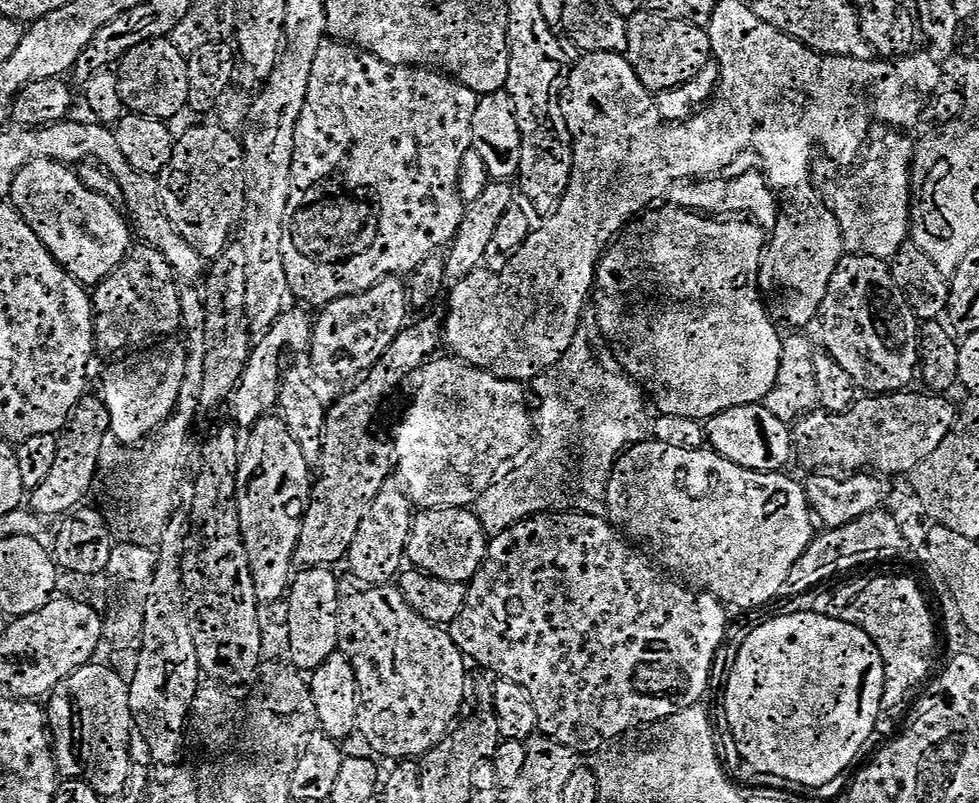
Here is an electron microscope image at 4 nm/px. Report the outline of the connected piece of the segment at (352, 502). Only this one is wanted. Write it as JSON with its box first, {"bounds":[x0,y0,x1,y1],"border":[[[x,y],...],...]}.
{"bounds":[294,316,442,568],"border":[[[428,316],[425,320],[420,320],[417,324],[409,323],[401,332],[398,334],[396,338],[394,338],[394,342],[388,348],[388,352],[385,353],[383,357],[379,361],[377,361],[376,365],[372,368],[369,368],[366,375],[357,383],[357,388],[352,388],[348,393],[345,394],[344,397],[341,398],[340,401],[337,402],[336,405],[329,407],[327,409],[326,415],[324,417],[324,430],[322,433],[322,443],[319,445],[318,453],[320,452],[320,472],[318,468],[318,475],[314,480],[314,487],[312,489],[312,498],[308,501],[308,509],[304,512],[304,518],[302,520],[302,534],[300,535],[300,541],[298,542],[298,546],[296,547],[294,553],[294,560],[297,565],[303,566],[304,568],[322,568],[325,566],[336,566],[332,564],[336,564],[345,559],[347,557],[348,551],[350,550],[350,546],[354,542],[354,538],[358,534],[358,530],[362,526],[362,522],[366,518],[366,514],[370,510],[370,506],[374,501],[378,498],[378,494],[380,492],[385,491],[386,485],[384,484],[388,480],[388,471],[391,473],[394,468],[394,452],[390,447],[389,441],[388,444],[384,440],[380,440],[380,432],[376,429],[376,419],[380,416],[380,411],[384,408],[384,403],[387,402],[388,399],[392,396],[392,391],[395,390],[396,387],[403,385],[405,381],[407,381],[409,376],[413,376],[419,368],[423,367],[424,364],[428,363],[437,355],[436,347],[439,349],[442,344],[442,324],[439,319],[435,320],[434,317]]]}

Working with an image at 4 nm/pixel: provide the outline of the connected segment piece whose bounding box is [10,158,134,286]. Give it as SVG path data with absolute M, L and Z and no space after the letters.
M33 158L18 174L12 187L11 203L22 214L22 218L38 234L38 238L50 250L50 254L69 272L76 281L85 286L95 286L107 278L121 264L134 241L128 233L129 221L125 213L115 208L113 201L102 194L94 194L94 190L86 190L69 165L59 164L57 160Z

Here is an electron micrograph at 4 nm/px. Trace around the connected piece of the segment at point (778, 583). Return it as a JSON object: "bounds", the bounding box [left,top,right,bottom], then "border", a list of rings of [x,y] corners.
{"bounds":[606,438,814,608],"border":[[[652,438],[647,442],[634,444],[623,455],[620,455],[613,466],[612,475],[606,480],[608,486],[608,513],[607,519],[633,545],[639,546],[661,569],[667,570],[673,577],[679,578],[685,585],[691,586],[701,592],[709,592],[711,596],[720,599],[725,606],[736,608],[760,608],[768,604],[779,592],[785,591],[790,570],[794,570],[794,562],[802,558],[802,554],[812,544],[814,531],[814,513],[808,502],[808,493],[805,485],[791,480],[784,472],[755,472],[746,470],[707,447],[698,450],[678,450],[678,446],[666,446],[659,440]]]}

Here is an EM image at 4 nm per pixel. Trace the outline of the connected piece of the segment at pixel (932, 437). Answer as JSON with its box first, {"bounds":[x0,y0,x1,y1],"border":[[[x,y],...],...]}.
{"bounds":[798,390,958,474],"border":[[[905,390],[903,392],[894,392],[891,394],[872,394],[867,398],[857,399],[856,404],[848,412],[842,414],[834,414],[833,412],[826,412],[823,410],[813,411],[811,414],[803,417],[799,421],[800,432],[798,428],[798,436],[804,439],[804,456],[813,464],[813,469],[816,470],[836,470],[832,468],[845,468],[843,471],[848,474],[855,474],[861,470],[875,469],[880,474],[893,474],[892,472],[904,472],[904,474],[910,474],[914,469],[920,465],[926,458],[930,458],[930,454],[934,454],[934,450],[938,450],[938,446],[946,438],[946,434],[952,432],[952,427],[956,424],[956,418],[958,415],[958,408],[951,404],[950,401],[944,400],[943,395],[940,394],[927,394],[923,396],[920,392],[912,392],[913,390]]]}

